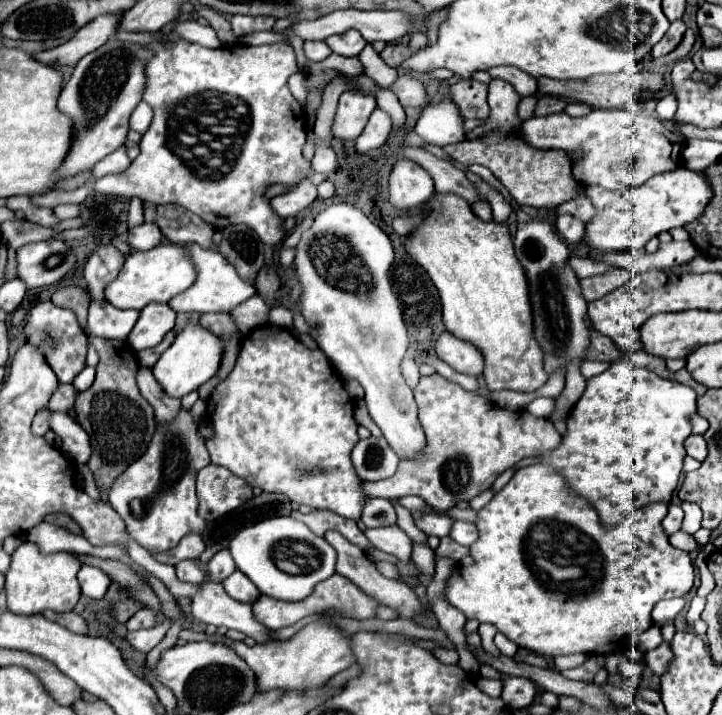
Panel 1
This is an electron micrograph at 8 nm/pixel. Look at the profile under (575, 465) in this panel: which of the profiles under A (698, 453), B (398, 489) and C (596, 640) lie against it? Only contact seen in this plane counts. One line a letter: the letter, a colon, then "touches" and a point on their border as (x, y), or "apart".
A: touches (682, 445)
B: touches (554, 448)
C: touches (579, 495)

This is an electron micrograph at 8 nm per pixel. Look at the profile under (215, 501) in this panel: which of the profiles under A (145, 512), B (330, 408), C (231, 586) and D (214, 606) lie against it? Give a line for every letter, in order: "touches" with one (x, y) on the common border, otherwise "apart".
A: touches (196, 494)
B: touches (233, 473)
C: apart
D: apart

